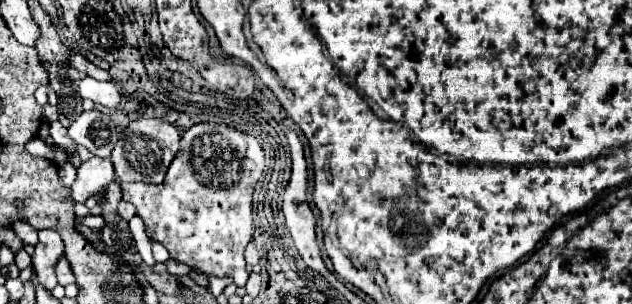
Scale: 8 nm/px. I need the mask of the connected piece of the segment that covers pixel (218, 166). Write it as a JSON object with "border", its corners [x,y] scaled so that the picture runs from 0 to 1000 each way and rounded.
{"border":[[[342,401],[307,408],[288,441],[288,467],[301,493],[275,520],[259,605],[193,605],[193,651],[215,678],[237,789],[263,809],[269,849],[326,908],[364,908],[373,941],[389,941],[386,816],[402,770],[399,632],[418,559],[418,493],[402,447]]]}

